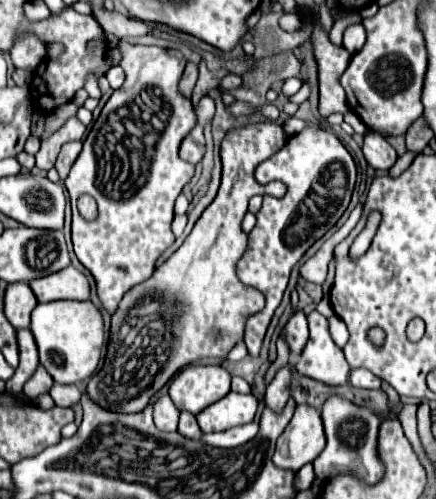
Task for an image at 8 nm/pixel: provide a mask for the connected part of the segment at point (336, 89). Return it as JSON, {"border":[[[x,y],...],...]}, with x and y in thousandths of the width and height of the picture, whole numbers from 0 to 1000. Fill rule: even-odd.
{"border":[[[729,48],[716,60],[711,84],[725,104],[725,128],[729,128],[729,184],[734,184],[729,224],[743,236],[757,232],[761,224],[789,228],[789,220],[798,220],[794,188],[775,156],[794,140],[794,124],[803,124],[803,104],[784,92],[761,88],[739,48]]]}

